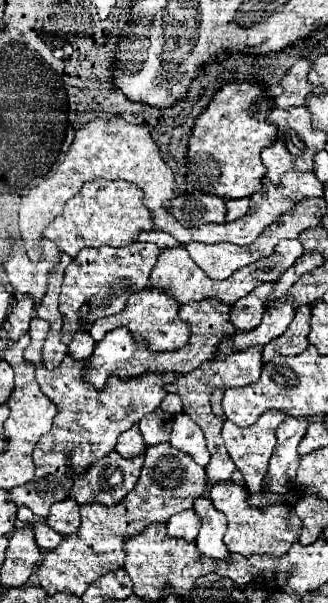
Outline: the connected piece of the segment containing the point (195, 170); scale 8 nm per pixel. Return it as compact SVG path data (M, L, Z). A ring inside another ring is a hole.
M253 82L223 84L223 88L209 102L207 110L195 120L193 134L189 140L189 150L187 150L187 182L199 192L221 196L225 200L253 196L257 188L261 188L261 178L265 176L265 166L261 162L259 152L265 146L271 146L277 134L277 128L265 122L265 114L271 108L273 108L273 100L265 94L263 86Z

